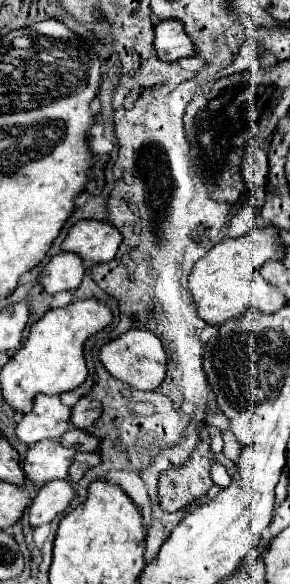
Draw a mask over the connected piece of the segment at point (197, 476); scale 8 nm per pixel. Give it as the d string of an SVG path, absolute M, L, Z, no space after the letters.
M205 426L201 428L203 440L191 454L191 460L187 466L169 470L159 480L159 502L161 508L167 512L175 512L183 508L185 504L201 498L211 488L211 460L215 458L221 464L227 464L227 458L223 454L211 454L209 450L209 434Z

